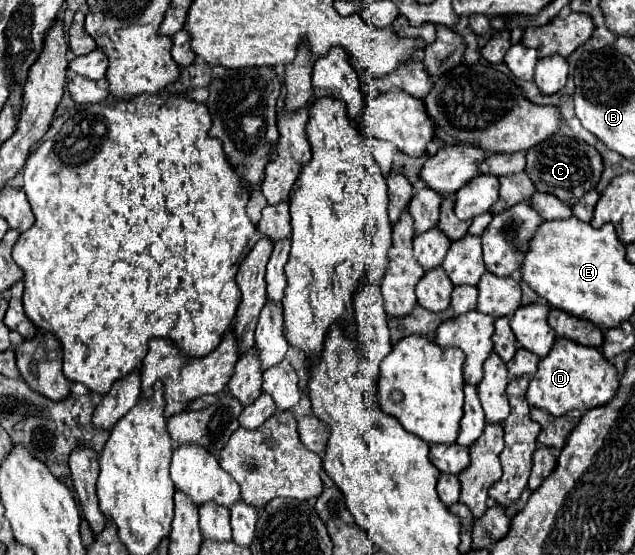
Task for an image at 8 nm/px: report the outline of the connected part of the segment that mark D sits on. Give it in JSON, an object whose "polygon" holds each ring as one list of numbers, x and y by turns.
{"polygon":[[558,338,546,358,540,360,538,372,530,380,526,400,530,406,542,408,554,416,568,410,592,410,614,398,618,392,618,370,608,362,598,348,586,348,574,340]]}

